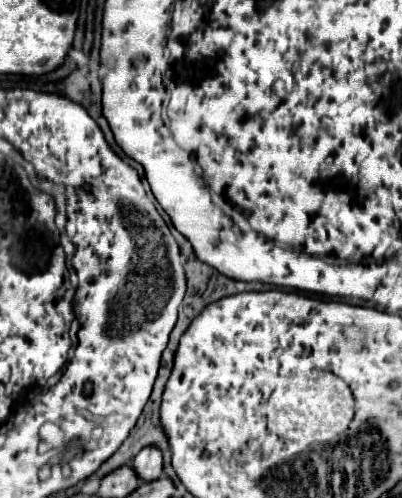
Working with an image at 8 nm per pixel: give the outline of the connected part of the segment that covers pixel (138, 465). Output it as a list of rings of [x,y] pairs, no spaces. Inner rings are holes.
[[[156,447],[142,449],[132,461],[132,469],[142,481],[156,481],[162,475],[162,453]]]

